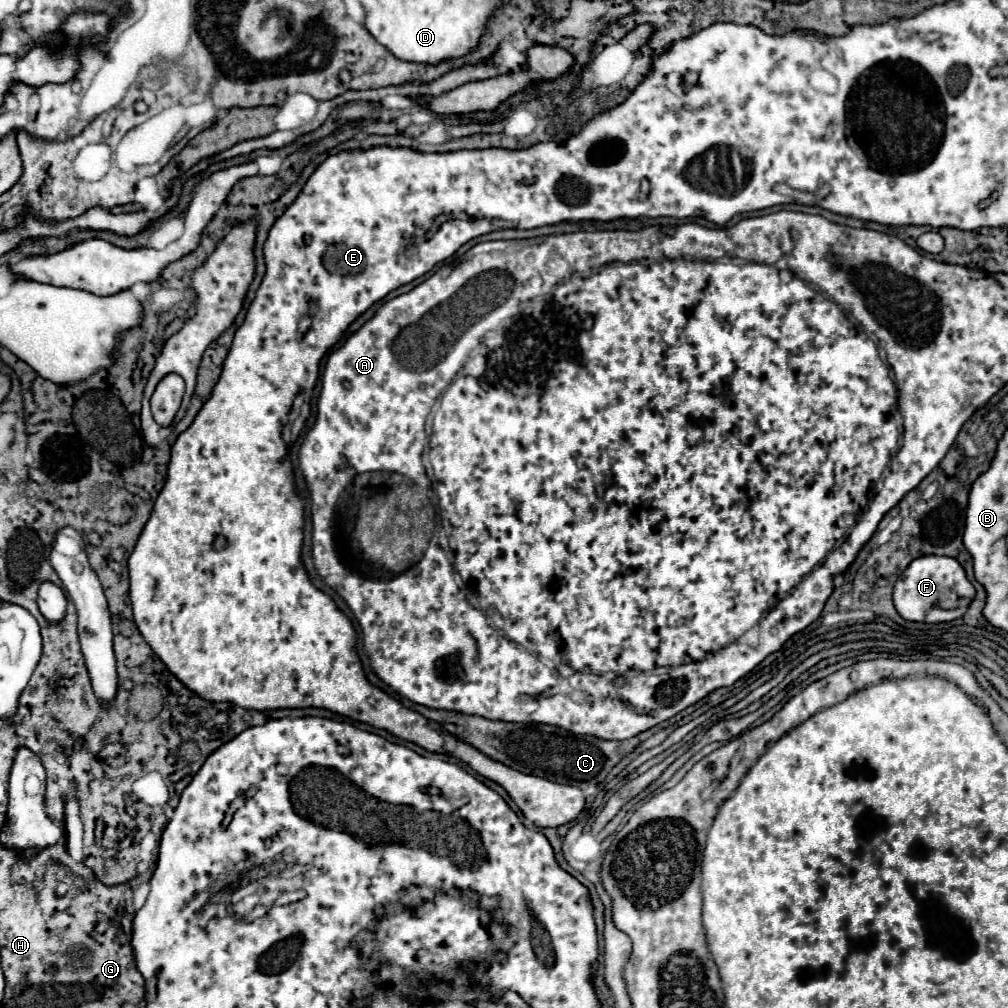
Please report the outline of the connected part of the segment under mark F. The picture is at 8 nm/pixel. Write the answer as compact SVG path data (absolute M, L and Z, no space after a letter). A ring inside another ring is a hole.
M921 556L915 558L907 570L897 578L893 602L905 620L913 622L949 622L961 618L975 598L975 588L969 582L963 566L949 556Z

